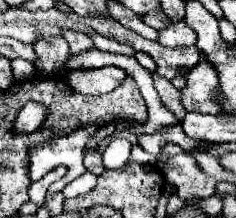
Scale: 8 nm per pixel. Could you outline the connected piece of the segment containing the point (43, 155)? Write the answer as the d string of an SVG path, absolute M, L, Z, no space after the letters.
M105 123L85 125L85 127L77 129L75 133L69 133L67 137L57 137L55 141L47 141L47 145L39 145L39 149L33 149L31 151L31 179L37 181L45 173L55 169L57 165L65 165L67 175L51 185L51 189L49 189L49 195L51 195L55 191L61 191L67 183L71 183L79 175L83 175L85 167L81 163L81 153L85 149L87 139L93 133L97 133L99 127L103 127L103 125Z

